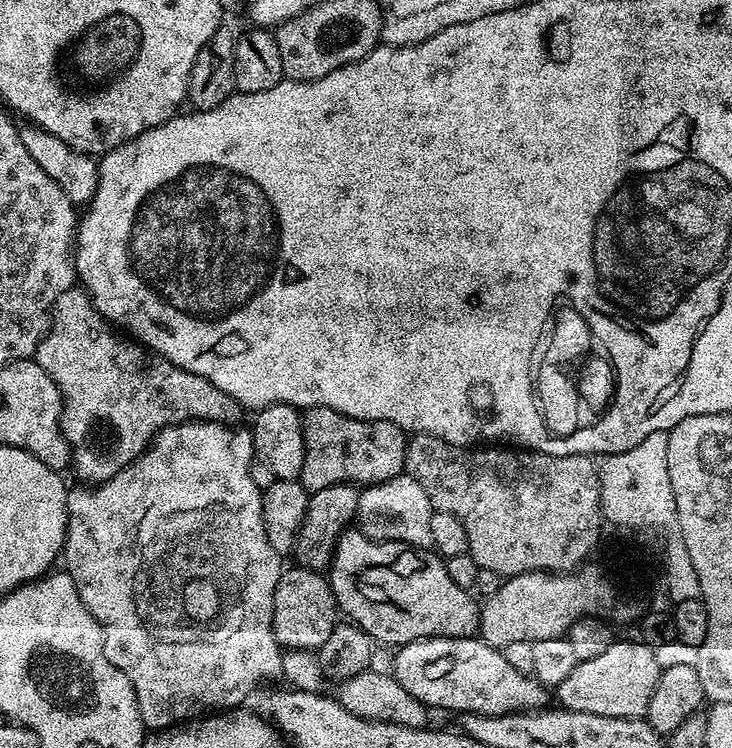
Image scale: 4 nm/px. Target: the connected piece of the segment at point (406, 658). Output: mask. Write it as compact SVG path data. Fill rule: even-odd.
M431 636L429 640L415 640L401 644L395 649L396 657L392 660L391 675L409 694L414 694L418 702L427 704L429 709L449 708L459 714L478 716L505 716L511 712L535 712L543 709L550 700L550 692L545 685L538 683L529 673L514 670L506 662L503 651L492 648L479 638L470 636Z

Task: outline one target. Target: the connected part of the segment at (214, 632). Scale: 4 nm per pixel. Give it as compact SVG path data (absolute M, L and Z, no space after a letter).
M194 420L187 424L171 424L169 428L163 428L162 431L156 433L156 439L152 441L148 449L141 454L137 460L130 466L126 466L112 480L107 480L104 484L95 486L79 486L80 488L72 488L68 494L68 536L64 540L64 551L62 553L63 563L66 565L66 571L72 577L72 581L76 583L78 594L82 598L82 602L86 606L86 610L90 610L92 617L98 622L98 626L104 635L104 653L110 662L114 662L114 666L118 666L118 670L122 670L122 674L126 674L126 678L130 678L130 686L134 686L134 694L138 698L138 706L142 714L142 722L145 729L163 730L173 727L181 722L187 722L203 717L205 714L216 714L221 710L236 710L241 707L240 704L252 692L252 687L259 680L268 680L271 676L279 677L282 673L282 649L276 640L276 635L272 629L272 607L274 606L274 590L280 581L280 573L282 571L281 557L270 546L270 542L266 538L266 530L262 522L262 502L260 497L262 489L254 486L254 481L250 478L250 466L254 459L252 450L252 434L247 427L229 426L227 424L215 424L209 420Z

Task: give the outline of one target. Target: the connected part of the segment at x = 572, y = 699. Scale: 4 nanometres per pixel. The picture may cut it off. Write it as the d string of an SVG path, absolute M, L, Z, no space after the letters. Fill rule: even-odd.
M613 639L610 650L598 658L590 658L576 663L570 675L561 684L555 685L554 696L560 699L559 707L570 712L602 714L614 718L640 718L650 706L650 694L662 671L662 662L655 651L639 639Z

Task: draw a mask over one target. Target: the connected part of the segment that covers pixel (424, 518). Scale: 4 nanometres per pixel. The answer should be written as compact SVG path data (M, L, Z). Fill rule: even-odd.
M401 474L381 484L369 484L361 491L355 523L359 531L372 540L393 540L427 549L431 545L430 518L434 509L426 498L426 490L418 486L411 476Z

